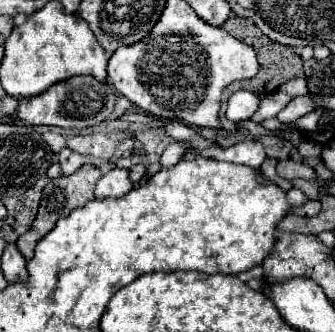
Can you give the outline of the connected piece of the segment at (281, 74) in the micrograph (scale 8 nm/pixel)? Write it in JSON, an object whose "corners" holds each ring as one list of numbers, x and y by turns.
{"corners":[[231,17,224,25,224,29,230,35,234,36,248,45,254,47,256,55,258,55,258,63,260,63,260,69,258,69,258,75,254,75,254,79,246,79,246,81,238,81,238,83,230,83,230,87,226,87,226,91,222,93,222,105,219,112,219,120,222,125,222,129,226,131,226,134,234,133,236,123,228,120,225,116,227,109,227,99,234,93,234,91,240,91,240,89,246,89,254,95,266,95,266,93,272,93,276,91,282,83,294,79,294,77,304,77,304,71,302,71,302,57,292,49,292,47,286,47,286,45,280,45,280,43,272,43,262,31,256,25,248,25,244,18]]}

